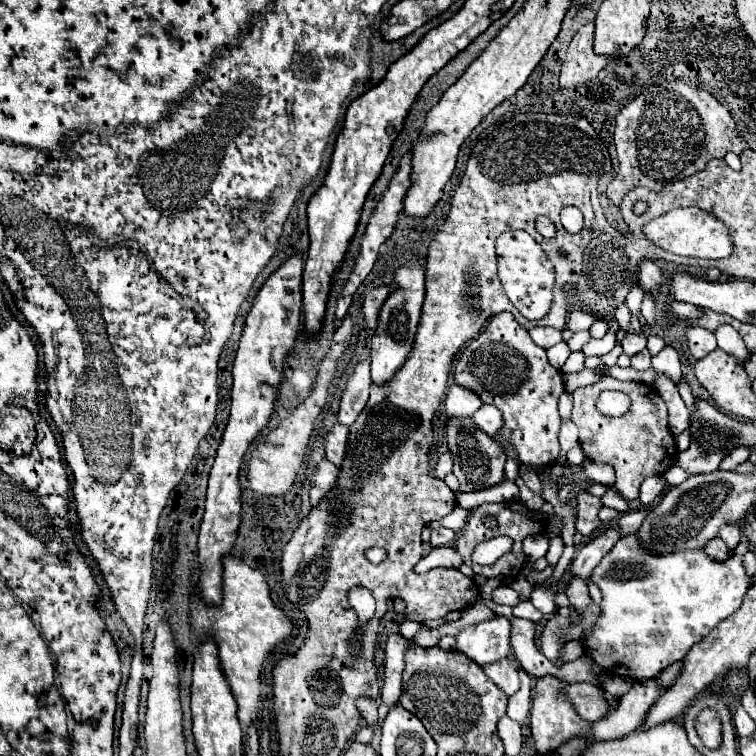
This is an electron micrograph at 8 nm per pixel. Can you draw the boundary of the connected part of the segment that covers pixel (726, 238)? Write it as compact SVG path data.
M696 206L676 208L676 210L668 212L666 216L660 216L656 220L644 224L642 232L652 244L656 244L662 250L668 250L672 254L678 254L678 256L696 256L696 258L718 260L718 258L728 258L734 248L728 226L722 220L716 220L716 216L712 216L712 212L704 212L702 208L696 208Z

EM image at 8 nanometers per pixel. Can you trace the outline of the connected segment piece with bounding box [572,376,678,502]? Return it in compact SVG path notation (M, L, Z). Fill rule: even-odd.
M602 378L598 384L590 384L578 388L574 394L574 410L572 422L580 430L580 446L588 460L598 464L612 464L616 470L614 488L628 500L636 500L640 496L640 484L646 476L664 474L670 466L676 464L676 444L668 428L668 410L660 394L646 384L636 382L620 382L616 378ZM602 390L622 390L630 396L632 406L630 412L622 418L608 418L596 408L596 400Z

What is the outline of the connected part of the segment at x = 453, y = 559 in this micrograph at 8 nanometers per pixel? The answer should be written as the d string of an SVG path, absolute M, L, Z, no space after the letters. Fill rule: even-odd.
M448 546L448 548L432 548L432 552L428 556L424 556L418 564L416 564L416 572L428 572L432 568L444 566L444 568L460 568L464 564L462 556L456 552L456 548Z

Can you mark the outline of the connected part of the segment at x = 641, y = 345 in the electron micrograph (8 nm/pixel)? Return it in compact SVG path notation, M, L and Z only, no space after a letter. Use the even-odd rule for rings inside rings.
M628 332L626 338L622 340L622 350L628 354L628 356L634 356L634 354L640 354L642 350L646 348L646 336L640 332Z

